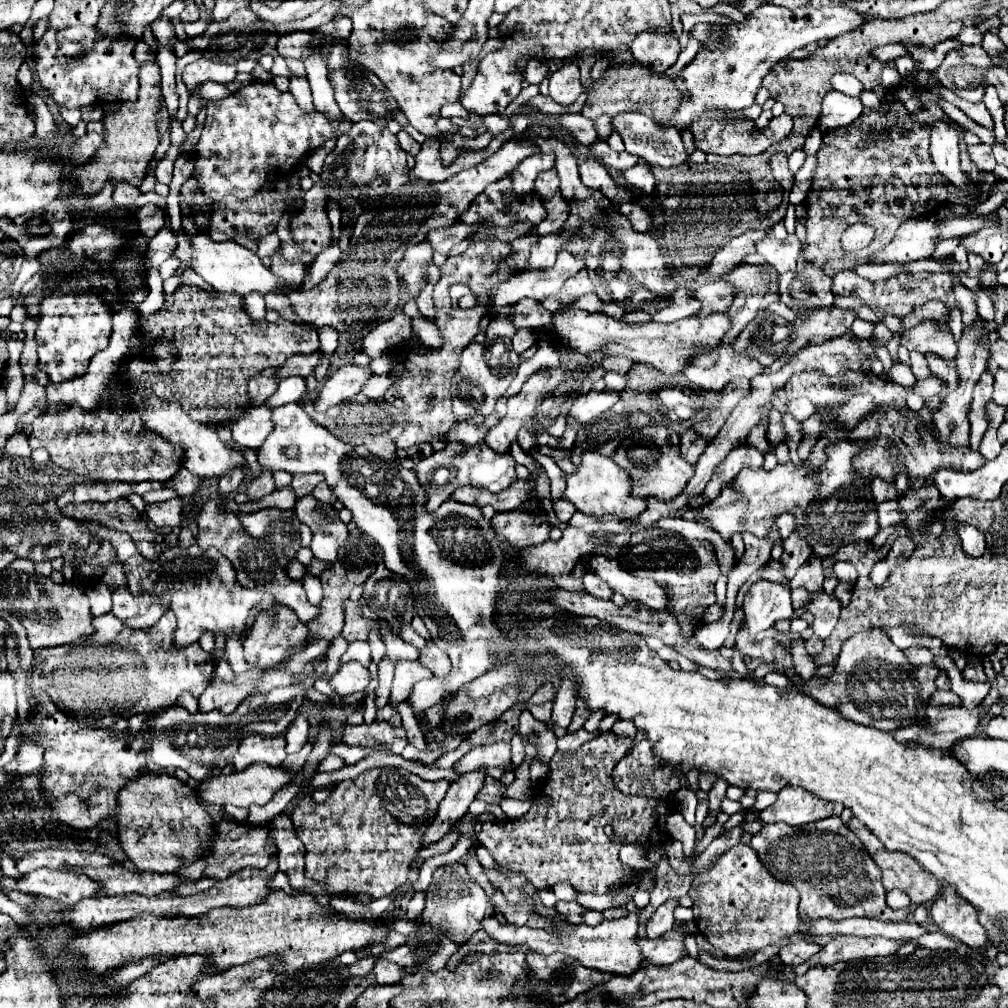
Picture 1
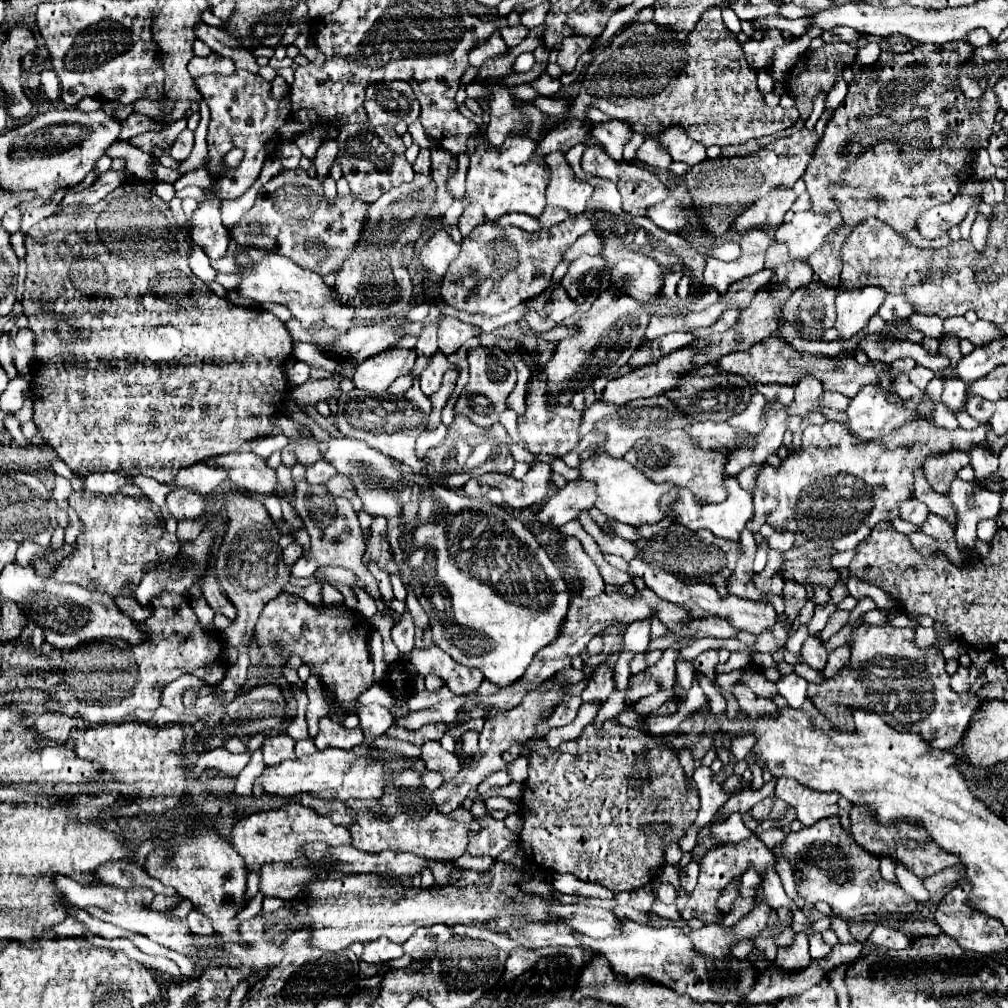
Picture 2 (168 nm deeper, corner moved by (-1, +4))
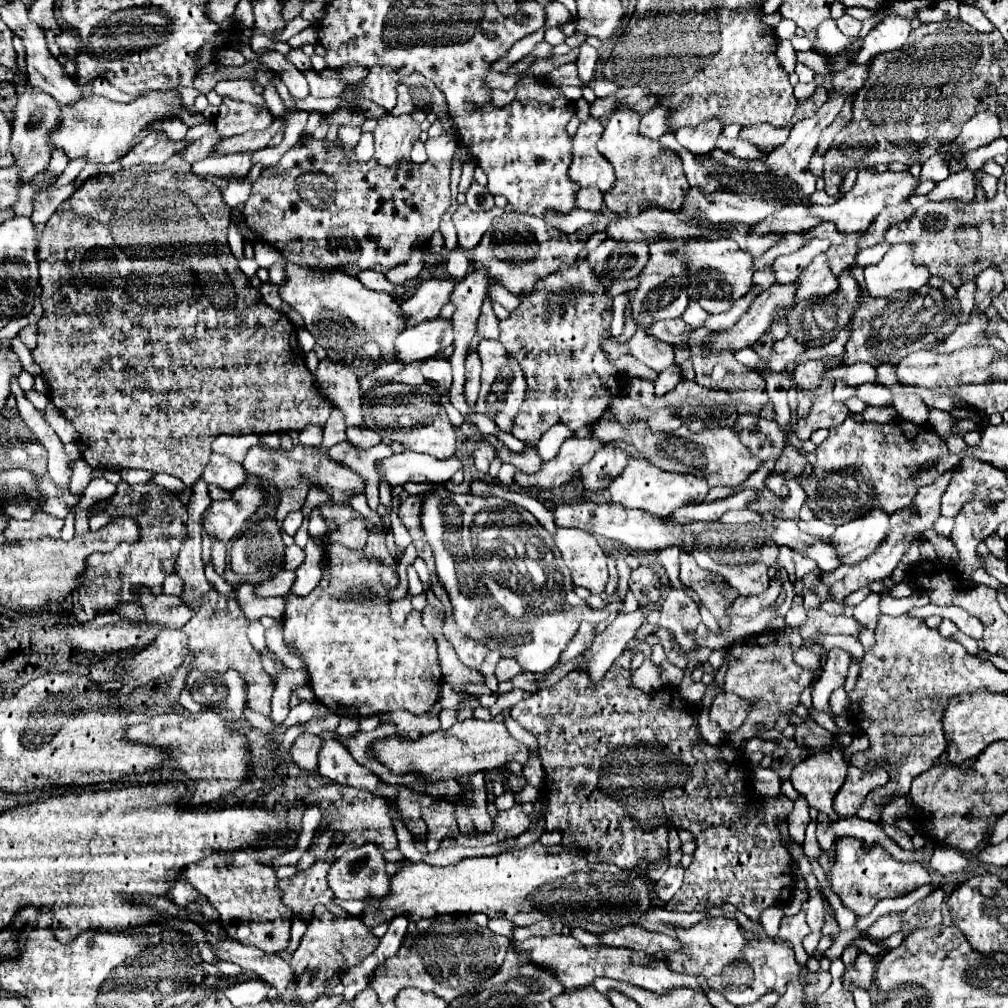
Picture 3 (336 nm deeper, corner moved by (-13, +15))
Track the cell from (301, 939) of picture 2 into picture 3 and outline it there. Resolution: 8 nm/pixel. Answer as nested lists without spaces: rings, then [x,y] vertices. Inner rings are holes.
[[[317,905],[309,921],[306,932],[290,961],[298,980],[306,984],[315,979],[323,982],[336,981],[338,971],[354,965],[355,961],[359,963],[361,959],[365,959],[371,951],[375,951],[379,943],[379,939],[371,933],[371,929],[365,927],[361,917],[349,915],[347,911],[335,905]]]

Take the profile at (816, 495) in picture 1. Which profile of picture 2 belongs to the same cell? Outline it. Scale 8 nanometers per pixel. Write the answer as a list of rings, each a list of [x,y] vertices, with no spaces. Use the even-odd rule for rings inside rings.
[[[829,420],[821,426],[809,426],[803,432],[803,446],[799,452],[789,454],[787,458],[781,460],[779,468],[771,464],[761,464],[759,474],[755,478],[755,488],[753,488],[753,504],[757,514],[771,514],[771,512],[781,512],[785,514],[785,530],[791,530],[797,536],[795,548],[805,548],[805,550],[853,550],[865,536],[871,534],[873,526],[881,520],[893,520],[899,516],[897,502],[907,500],[913,492],[913,468],[917,464],[923,464],[929,452],[937,450],[971,450],[971,444],[987,446],[985,434],[989,430],[987,426],[979,426],[975,430],[945,430],[937,428],[933,420],[927,420],[927,440],[925,446],[923,442],[917,446],[905,446],[905,444],[895,444],[893,440],[853,440],[845,428],[841,428],[839,422]]]

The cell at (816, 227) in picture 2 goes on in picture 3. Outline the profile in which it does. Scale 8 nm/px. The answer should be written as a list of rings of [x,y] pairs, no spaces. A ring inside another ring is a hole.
[[[863,169],[857,175],[855,187],[841,201],[835,201],[833,205],[827,205],[827,207],[815,205],[815,207],[811,207],[811,213],[819,215],[823,221],[833,221],[841,233],[865,231],[875,221],[875,217],[881,213],[883,207],[895,207],[895,205],[907,201],[911,195],[915,195],[919,183],[921,183],[921,177],[915,177],[909,171],[869,173],[869,171]]]

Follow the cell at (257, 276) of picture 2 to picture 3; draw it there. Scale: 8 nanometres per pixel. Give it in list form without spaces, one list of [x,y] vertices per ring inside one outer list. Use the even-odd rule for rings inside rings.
[[[287,263],[289,271],[289,281],[279,287],[281,299],[287,301],[305,321],[305,329],[315,337],[315,341],[327,351],[327,357],[335,363],[343,365],[355,365],[355,367],[367,367],[367,365],[381,365],[381,363],[395,363],[397,353],[395,353],[395,339],[397,335],[405,329],[407,319],[401,313],[401,305],[383,291],[371,291],[359,283],[359,279],[349,277],[345,273],[333,273],[333,275],[323,275],[315,277],[313,271]]]

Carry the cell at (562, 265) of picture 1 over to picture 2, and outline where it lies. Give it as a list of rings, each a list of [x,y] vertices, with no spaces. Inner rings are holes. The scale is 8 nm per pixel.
[[[587,232],[583,236],[579,236],[565,252],[563,252],[563,262],[573,262],[575,258],[579,258],[581,254],[599,254],[601,252],[601,238],[595,232]]]

